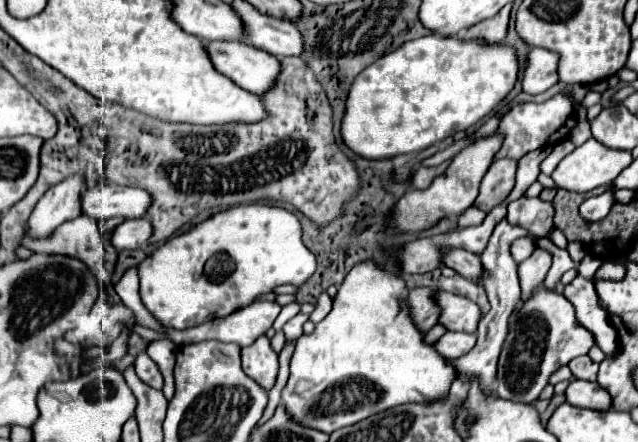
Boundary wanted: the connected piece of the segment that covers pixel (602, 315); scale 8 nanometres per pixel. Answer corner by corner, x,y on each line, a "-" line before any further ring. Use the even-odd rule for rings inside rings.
588,252
578,266
578,276
566,284
564,296
574,304
578,322
594,334
596,346
604,354
612,354
616,350
616,328
612,326
608,312
600,304
600,296
594,288
594,274
602,266
602,260

